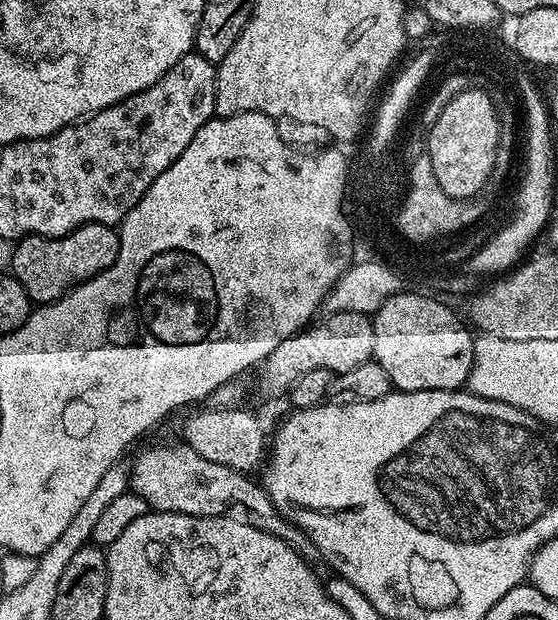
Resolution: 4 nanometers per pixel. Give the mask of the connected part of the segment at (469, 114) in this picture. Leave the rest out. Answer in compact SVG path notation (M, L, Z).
M463 95L455 99L439 119L431 140L436 181L453 199L473 199L490 179L497 147L494 146L494 116L485 95Z

